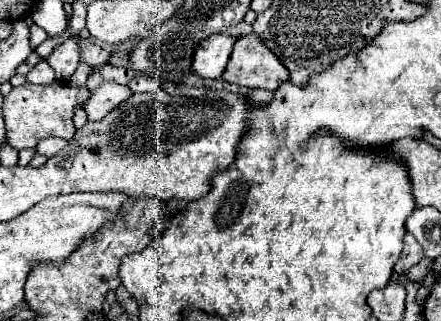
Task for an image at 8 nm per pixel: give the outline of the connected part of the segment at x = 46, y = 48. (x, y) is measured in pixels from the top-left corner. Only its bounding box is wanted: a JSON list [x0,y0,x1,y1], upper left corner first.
[36,28,69,60]

